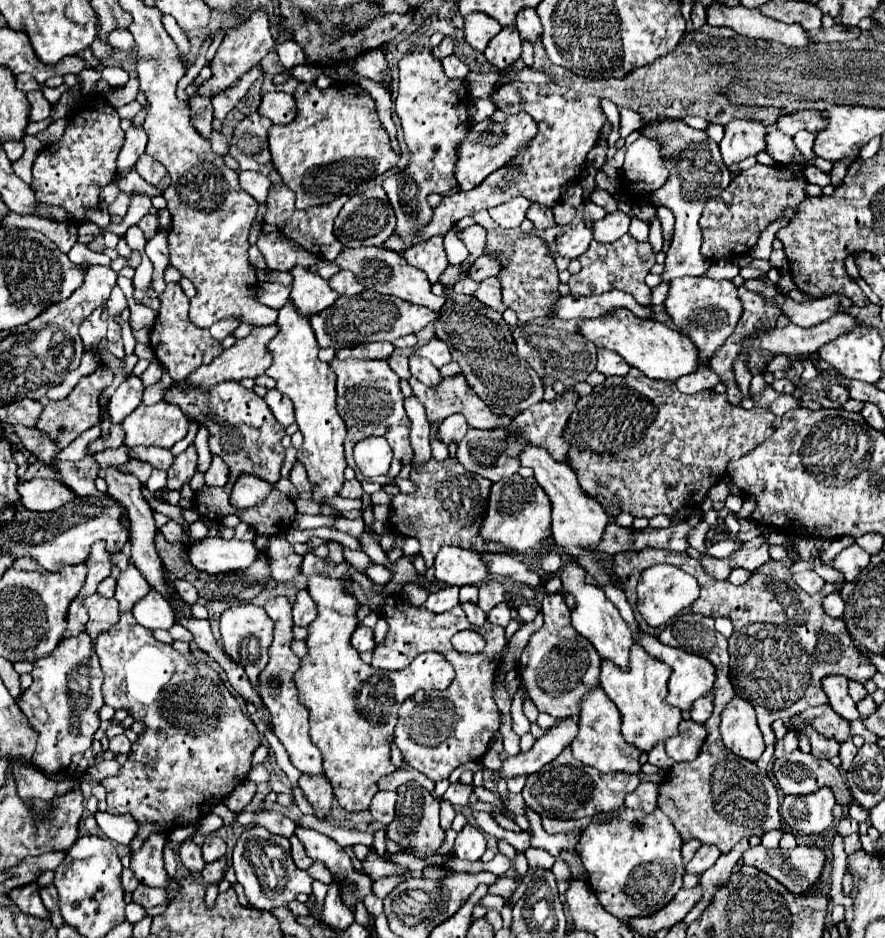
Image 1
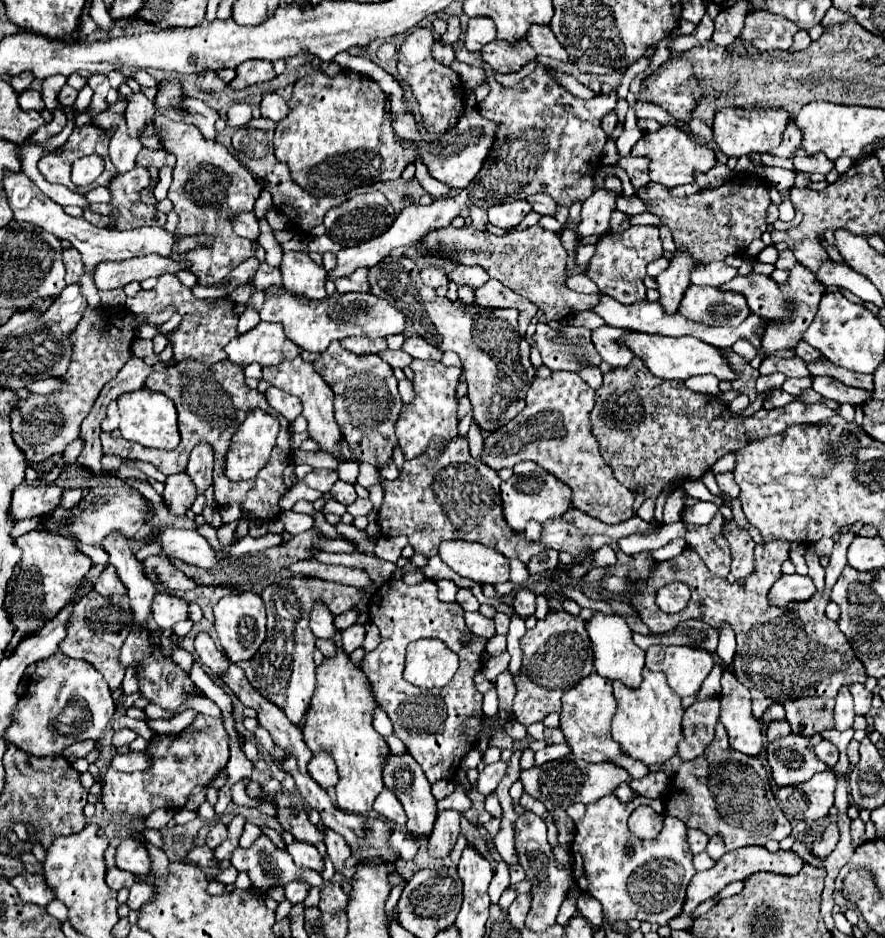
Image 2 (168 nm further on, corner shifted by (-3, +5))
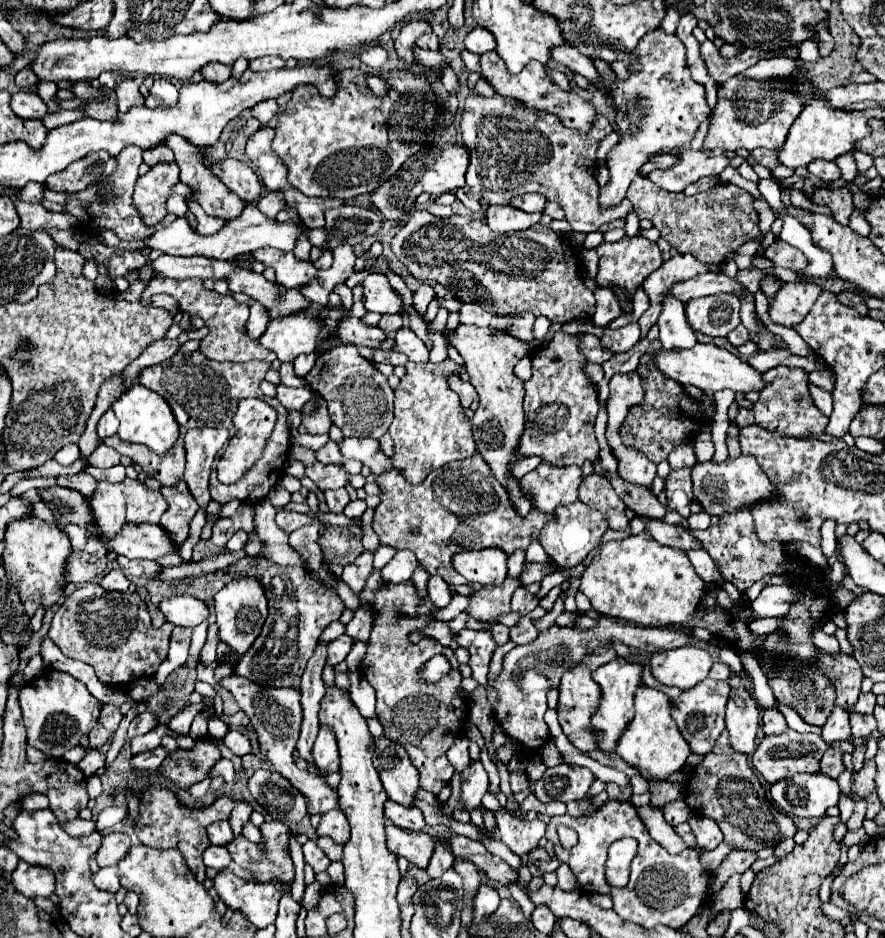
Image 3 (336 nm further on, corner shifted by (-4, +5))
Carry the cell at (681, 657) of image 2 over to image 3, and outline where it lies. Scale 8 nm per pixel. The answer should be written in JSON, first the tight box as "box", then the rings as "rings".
{"box":[650,645,712,691],"rings":[[[688,645],[670,651],[660,651],[650,657],[650,673],[662,685],[674,685],[682,691],[692,689],[708,677],[712,657],[704,647]]]}

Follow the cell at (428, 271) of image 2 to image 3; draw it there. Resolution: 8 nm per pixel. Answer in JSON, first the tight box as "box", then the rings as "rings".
{"box":[414,285,434,313],"rings":[[[420,285],[420,289],[414,293],[414,307],[418,309],[418,313],[426,313],[426,307],[428,303],[434,299],[434,293],[432,293],[432,285]]]}

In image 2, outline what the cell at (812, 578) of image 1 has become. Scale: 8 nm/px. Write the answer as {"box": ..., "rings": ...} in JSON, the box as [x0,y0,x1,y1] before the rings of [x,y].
{"box":[769,575,815,609],"rings":[[[781,575],[771,591],[769,591],[769,603],[781,609],[787,609],[791,603],[801,603],[801,601],[809,601],[815,595],[815,585],[809,577],[803,575]]]}

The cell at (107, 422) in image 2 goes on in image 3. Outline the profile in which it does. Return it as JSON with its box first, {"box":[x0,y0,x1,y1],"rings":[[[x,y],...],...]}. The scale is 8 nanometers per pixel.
{"box":[98,409,118,439],"rings":[[[108,409],[104,413],[104,417],[98,421],[98,437],[104,439],[104,437],[110,437],[110,435],[116,435],[116,427],[118,427],[118,419],[116,415]]]}

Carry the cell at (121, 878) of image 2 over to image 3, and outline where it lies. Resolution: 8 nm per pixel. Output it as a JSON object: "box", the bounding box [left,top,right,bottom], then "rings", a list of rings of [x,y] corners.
{"box":[94,867,120,893],"rings":[[[106,867],[106,869],[100,869],[96,875],[94,875],[94,885],[108,891],[108,893],[116,893],[120,889],[120,879],[116,875],[116,867]]]}

